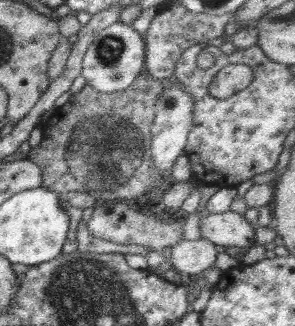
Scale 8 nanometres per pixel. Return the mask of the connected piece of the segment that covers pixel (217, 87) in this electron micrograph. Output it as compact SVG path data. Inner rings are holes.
M245 64L225 66L218 71L213 82L207 86L209 94L217 99L227 99L253 82L253 72Z

